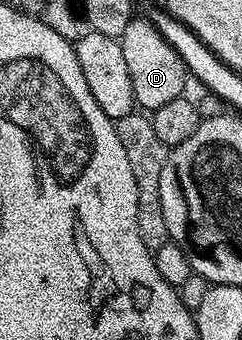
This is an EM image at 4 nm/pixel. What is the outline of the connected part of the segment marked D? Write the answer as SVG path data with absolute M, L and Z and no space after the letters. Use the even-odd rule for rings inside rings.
M145 17L130 20L128 29L124 29L121 40L124 49L124 62L128 64L128 77L132 77L134 102L143 112L153 113L160 105L182 98L184 77L188 73L186 62L172 49L172 45Z

